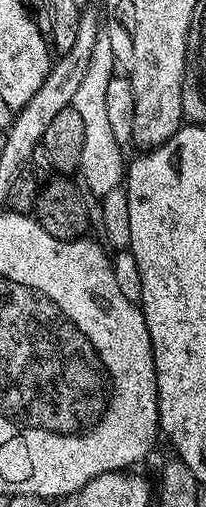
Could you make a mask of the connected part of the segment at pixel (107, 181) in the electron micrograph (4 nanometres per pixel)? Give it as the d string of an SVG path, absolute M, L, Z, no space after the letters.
M98 39L95 46L95 54L91 54L91 66L87 66L87 75L83 78L75 98L70 107L79 113L83 119L83 158L78 168L80 176L83 176L86 191L95 198L100 198L119 188L124 181L126 169L125 157L123 158L121 146L115 141L115 134L111 131L107 117L107 87L115 74L115 61L113 50L108 39Z

